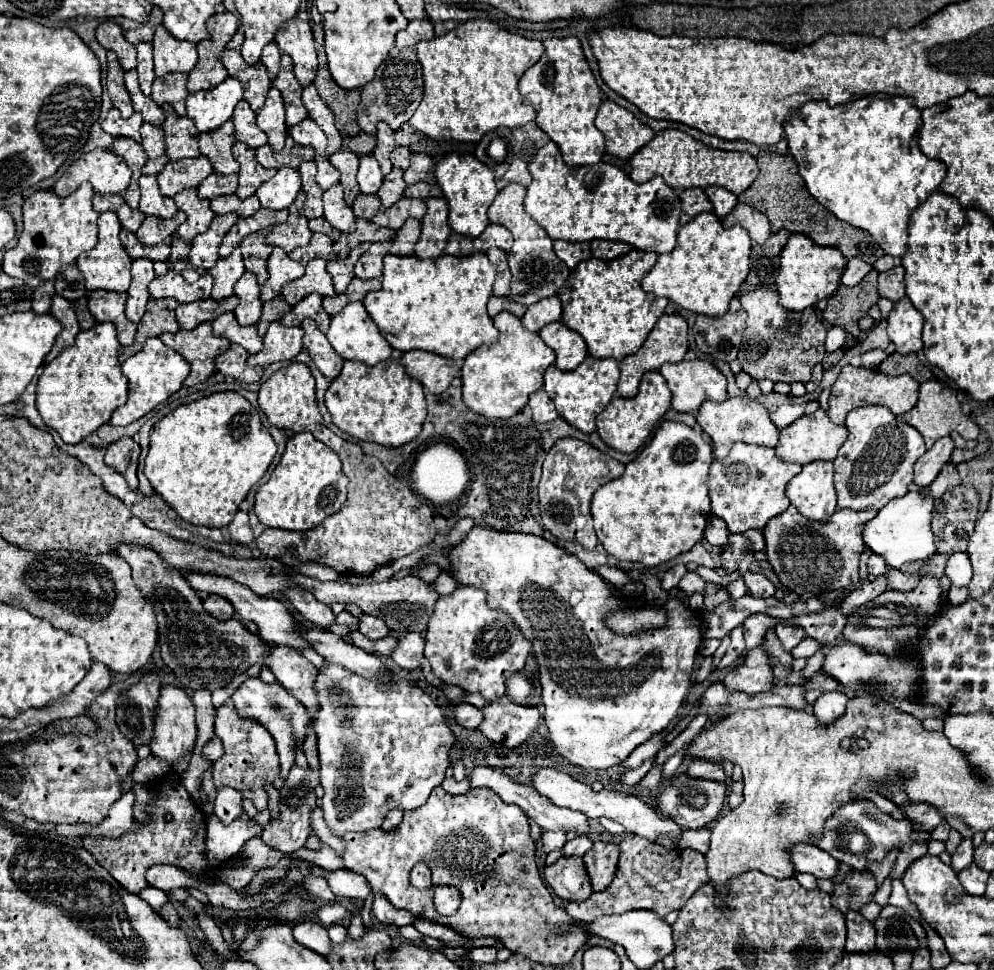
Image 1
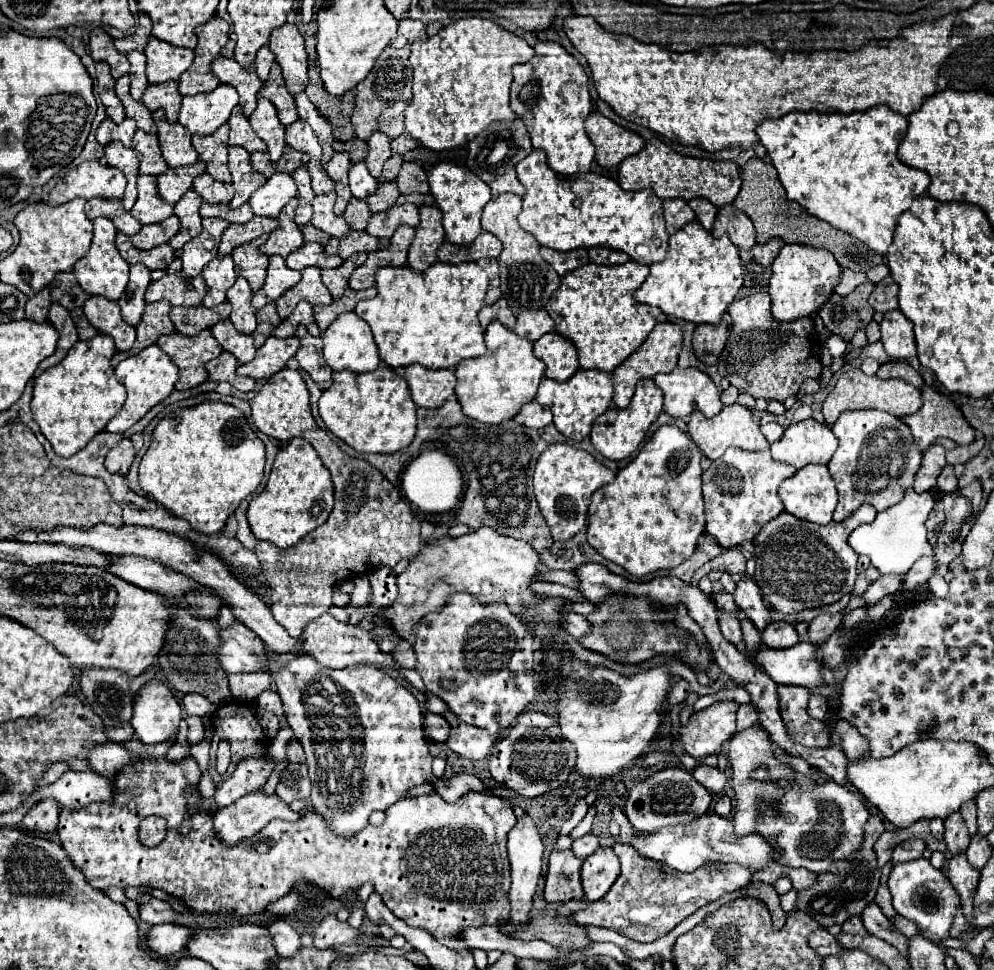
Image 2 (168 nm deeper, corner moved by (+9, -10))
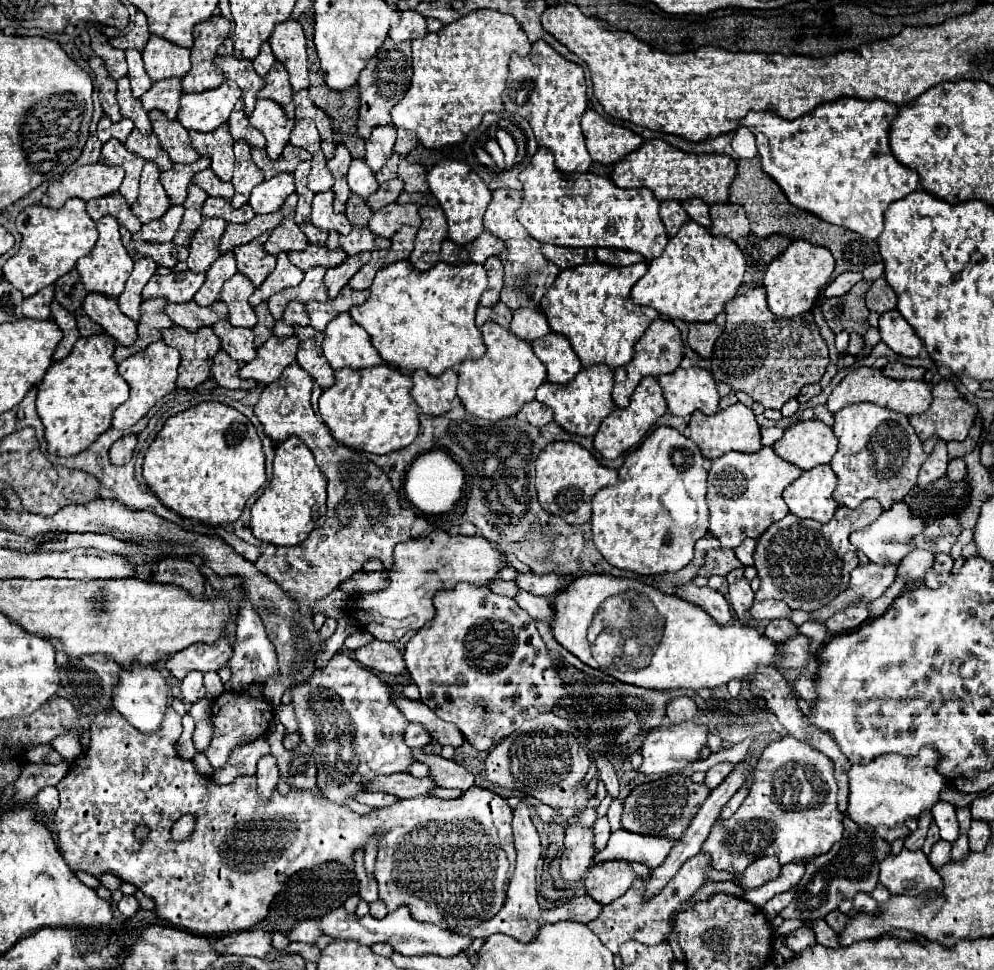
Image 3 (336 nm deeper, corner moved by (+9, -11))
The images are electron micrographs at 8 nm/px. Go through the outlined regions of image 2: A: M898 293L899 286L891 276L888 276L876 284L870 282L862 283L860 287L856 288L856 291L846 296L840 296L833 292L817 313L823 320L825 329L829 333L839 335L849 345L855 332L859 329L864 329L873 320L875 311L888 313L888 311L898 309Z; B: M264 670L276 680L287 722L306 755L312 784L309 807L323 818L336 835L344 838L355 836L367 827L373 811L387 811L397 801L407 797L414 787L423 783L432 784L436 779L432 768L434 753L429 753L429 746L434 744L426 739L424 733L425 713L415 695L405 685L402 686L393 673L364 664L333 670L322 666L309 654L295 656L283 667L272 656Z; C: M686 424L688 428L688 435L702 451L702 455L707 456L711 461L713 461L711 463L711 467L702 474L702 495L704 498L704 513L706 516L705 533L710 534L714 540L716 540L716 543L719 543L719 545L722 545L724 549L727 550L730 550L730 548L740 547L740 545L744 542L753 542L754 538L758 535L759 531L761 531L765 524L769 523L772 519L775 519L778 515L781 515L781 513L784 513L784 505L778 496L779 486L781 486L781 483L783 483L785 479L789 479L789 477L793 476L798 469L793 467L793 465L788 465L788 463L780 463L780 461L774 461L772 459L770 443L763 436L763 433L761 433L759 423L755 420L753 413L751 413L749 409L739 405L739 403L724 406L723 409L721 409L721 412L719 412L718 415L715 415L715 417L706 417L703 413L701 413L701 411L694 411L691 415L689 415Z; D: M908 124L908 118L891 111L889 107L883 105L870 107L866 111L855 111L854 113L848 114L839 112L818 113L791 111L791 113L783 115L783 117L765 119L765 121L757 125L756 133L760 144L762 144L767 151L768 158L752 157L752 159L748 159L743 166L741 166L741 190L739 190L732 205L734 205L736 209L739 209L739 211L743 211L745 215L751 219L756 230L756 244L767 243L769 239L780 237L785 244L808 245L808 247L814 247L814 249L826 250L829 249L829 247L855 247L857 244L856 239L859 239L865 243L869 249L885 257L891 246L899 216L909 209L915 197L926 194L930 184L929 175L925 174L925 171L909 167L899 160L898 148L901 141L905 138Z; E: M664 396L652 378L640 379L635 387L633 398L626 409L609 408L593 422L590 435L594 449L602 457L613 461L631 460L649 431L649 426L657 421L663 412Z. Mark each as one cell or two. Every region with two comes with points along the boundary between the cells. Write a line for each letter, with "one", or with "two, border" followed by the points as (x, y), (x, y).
A: two, border (875, 284), (867, 300), (874, 311)
B: one
C: two, border (769, 449), (745, 450), (729, 446), (713, 461)
D: two, border (767, 158), (775, 169), (788, 198), (798, 202), (809, 213), (856, 238)
E: one

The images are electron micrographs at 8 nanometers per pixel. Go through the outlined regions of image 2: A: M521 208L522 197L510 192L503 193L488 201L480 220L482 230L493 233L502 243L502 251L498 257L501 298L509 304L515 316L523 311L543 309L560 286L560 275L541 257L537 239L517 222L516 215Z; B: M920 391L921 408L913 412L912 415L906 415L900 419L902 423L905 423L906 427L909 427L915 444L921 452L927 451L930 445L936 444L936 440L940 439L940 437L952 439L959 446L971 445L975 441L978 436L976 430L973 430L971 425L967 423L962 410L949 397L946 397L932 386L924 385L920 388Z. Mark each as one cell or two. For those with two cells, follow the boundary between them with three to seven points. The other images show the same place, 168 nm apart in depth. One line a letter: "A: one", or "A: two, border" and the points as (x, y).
A: one
B: one

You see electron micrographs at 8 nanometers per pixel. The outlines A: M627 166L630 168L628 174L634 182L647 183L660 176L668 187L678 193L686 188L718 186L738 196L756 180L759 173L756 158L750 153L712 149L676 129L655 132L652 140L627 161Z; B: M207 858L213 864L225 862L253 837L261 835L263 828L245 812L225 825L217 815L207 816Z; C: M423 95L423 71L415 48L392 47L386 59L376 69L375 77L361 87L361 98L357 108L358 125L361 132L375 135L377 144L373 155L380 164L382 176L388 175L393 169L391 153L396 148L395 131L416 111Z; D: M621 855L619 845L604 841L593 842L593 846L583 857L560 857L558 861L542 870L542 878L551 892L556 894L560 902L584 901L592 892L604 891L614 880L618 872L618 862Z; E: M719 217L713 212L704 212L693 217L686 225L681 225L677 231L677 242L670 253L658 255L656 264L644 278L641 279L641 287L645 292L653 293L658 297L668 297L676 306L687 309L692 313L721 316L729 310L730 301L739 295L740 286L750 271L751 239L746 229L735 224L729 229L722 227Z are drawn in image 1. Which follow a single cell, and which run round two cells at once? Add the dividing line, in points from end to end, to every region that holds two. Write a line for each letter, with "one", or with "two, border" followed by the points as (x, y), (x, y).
A: one
B: one
C: two, border (394, 132), (385, 122), (381, 121), (376, 126), (375, 134)
D: two, border (583, 857), (582, 860), (593, 891)
E: one

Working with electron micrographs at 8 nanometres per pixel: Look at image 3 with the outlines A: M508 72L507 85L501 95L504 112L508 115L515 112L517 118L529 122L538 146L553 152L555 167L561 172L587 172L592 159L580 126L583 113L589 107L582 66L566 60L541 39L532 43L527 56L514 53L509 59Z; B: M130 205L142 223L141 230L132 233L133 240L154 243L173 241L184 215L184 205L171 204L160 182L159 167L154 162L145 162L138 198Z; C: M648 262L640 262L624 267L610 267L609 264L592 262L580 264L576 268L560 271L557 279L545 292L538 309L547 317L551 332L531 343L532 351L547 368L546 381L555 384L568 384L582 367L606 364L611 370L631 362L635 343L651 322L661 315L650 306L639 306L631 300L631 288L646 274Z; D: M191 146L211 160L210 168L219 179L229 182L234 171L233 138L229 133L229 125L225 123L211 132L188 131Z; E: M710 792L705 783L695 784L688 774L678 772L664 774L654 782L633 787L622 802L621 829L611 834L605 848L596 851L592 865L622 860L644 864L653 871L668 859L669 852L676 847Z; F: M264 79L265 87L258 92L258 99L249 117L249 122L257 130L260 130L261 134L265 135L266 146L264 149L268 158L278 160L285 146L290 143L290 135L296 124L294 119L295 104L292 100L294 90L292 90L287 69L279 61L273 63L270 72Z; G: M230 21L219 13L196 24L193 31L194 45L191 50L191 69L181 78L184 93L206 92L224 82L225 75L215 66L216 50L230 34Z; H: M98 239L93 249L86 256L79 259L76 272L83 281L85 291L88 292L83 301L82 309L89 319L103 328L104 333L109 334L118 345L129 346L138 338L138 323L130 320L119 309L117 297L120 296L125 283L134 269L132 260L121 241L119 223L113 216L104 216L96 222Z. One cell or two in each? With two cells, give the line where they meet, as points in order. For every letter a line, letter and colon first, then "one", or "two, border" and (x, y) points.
A: one
B: two, border (172, 205), (155, 219), (142, 224)
C: two, border (552, 331), (561, 333), (568, 339), (582, 366)
D: one
E: two, border (621, 828), (635, 833), (668, 836), (671, 839), (677, 839)
F: two, border (258, 99), (272, 99), (288, 117), (293, 119)
G: one
H: two, border (88, 293), (99, 291), (116, 298)

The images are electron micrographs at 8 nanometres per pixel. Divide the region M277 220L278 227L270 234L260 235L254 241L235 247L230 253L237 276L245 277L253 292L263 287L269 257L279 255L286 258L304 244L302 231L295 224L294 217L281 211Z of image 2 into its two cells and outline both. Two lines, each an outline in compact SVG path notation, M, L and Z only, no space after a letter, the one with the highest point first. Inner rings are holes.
M281 211L277 220L277 229L268 234L267 241L260 248L267 258L272 255L286 258L304 244L302 231L295 224L294 217L289 217L285 211Z
M263 234L255 239L235 247L230 255L234 262L234 268L238 277L245 277L253 292L263 287L266 279L269 259L260 250L261 245L267 241L268 234Z

